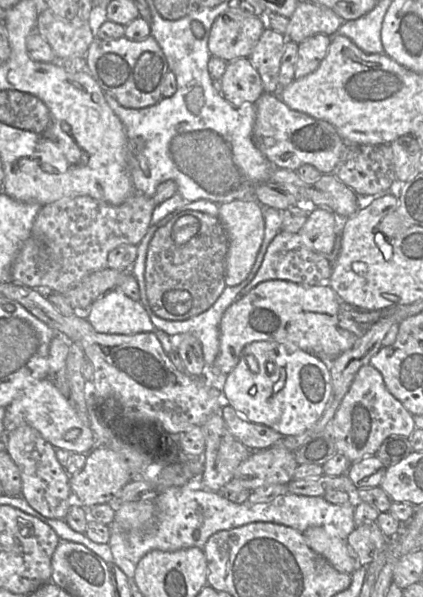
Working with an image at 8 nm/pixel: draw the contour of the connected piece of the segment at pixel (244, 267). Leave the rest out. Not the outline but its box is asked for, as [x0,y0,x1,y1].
[218,199,264,287]

